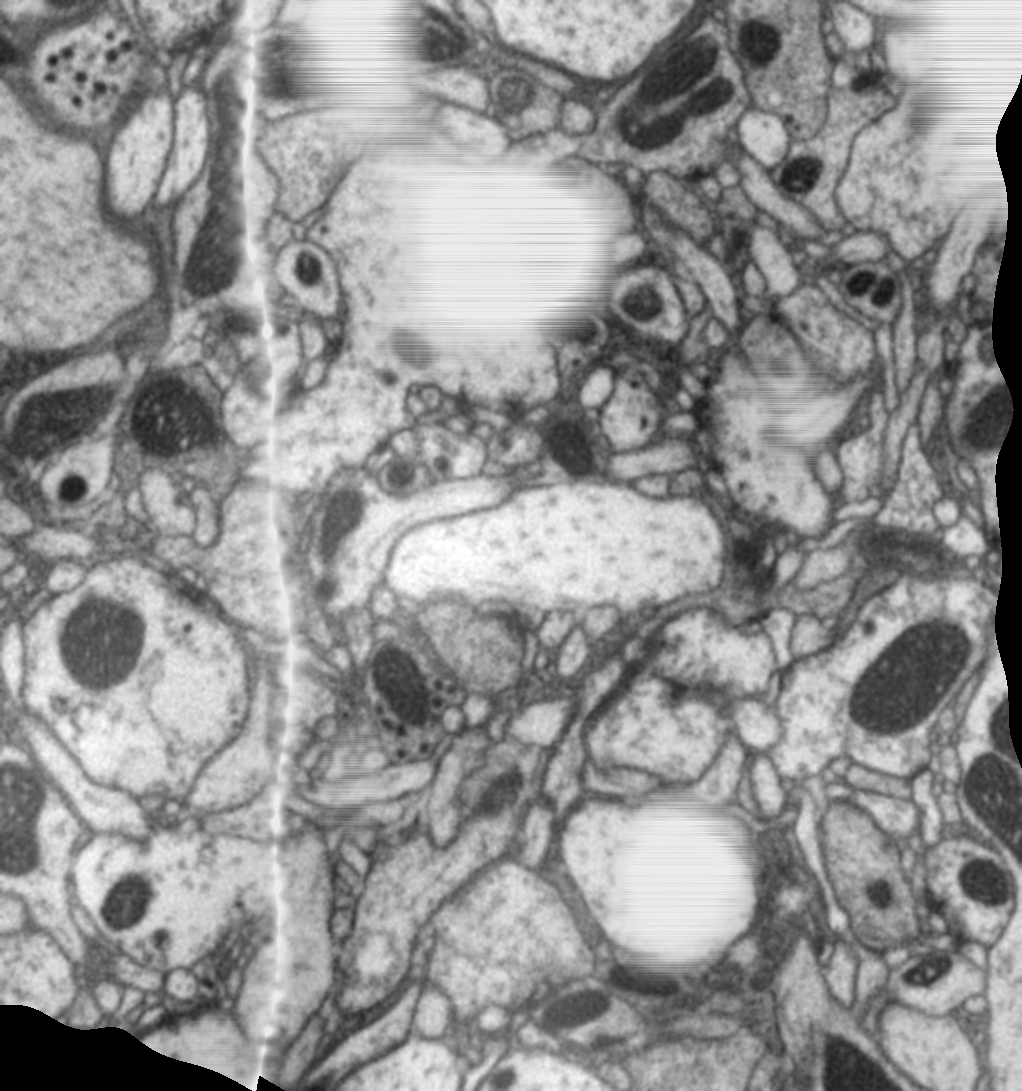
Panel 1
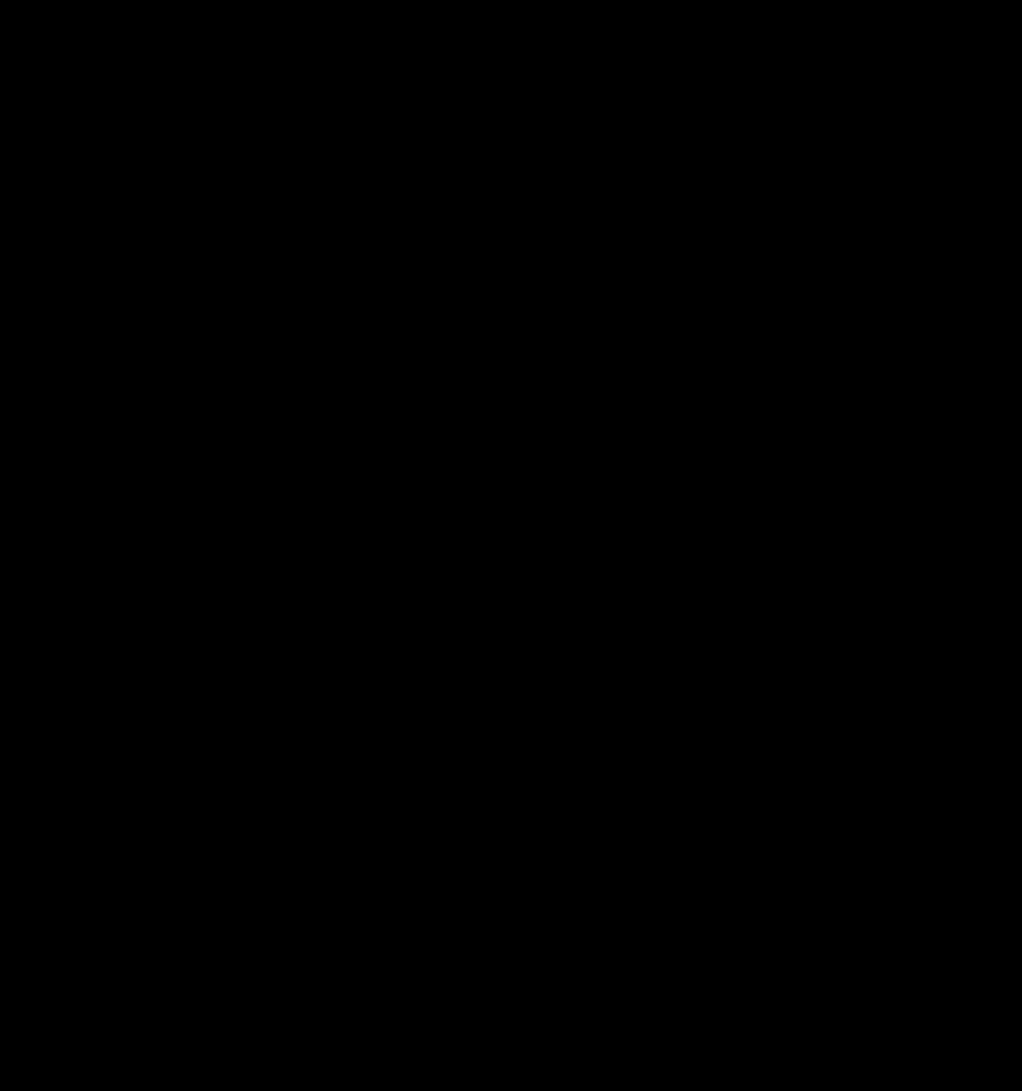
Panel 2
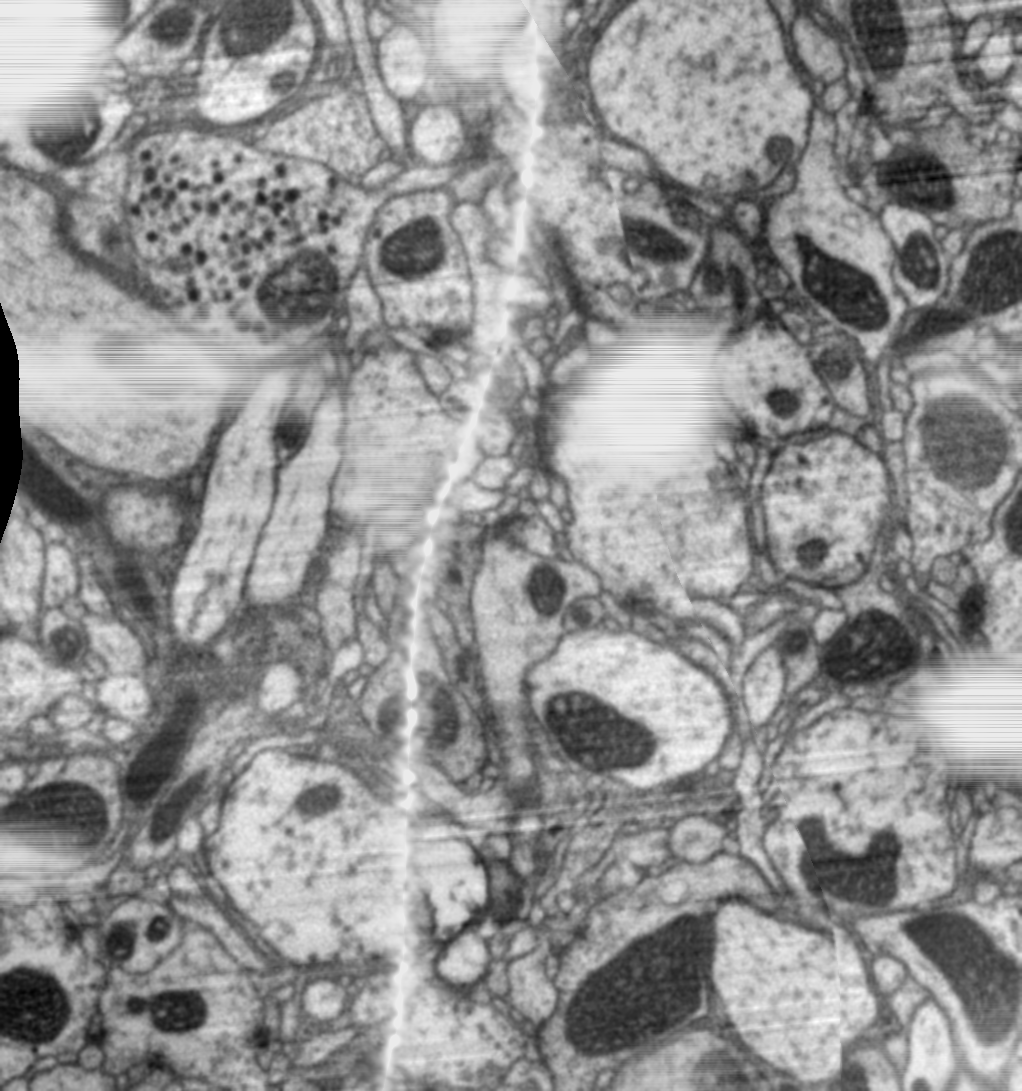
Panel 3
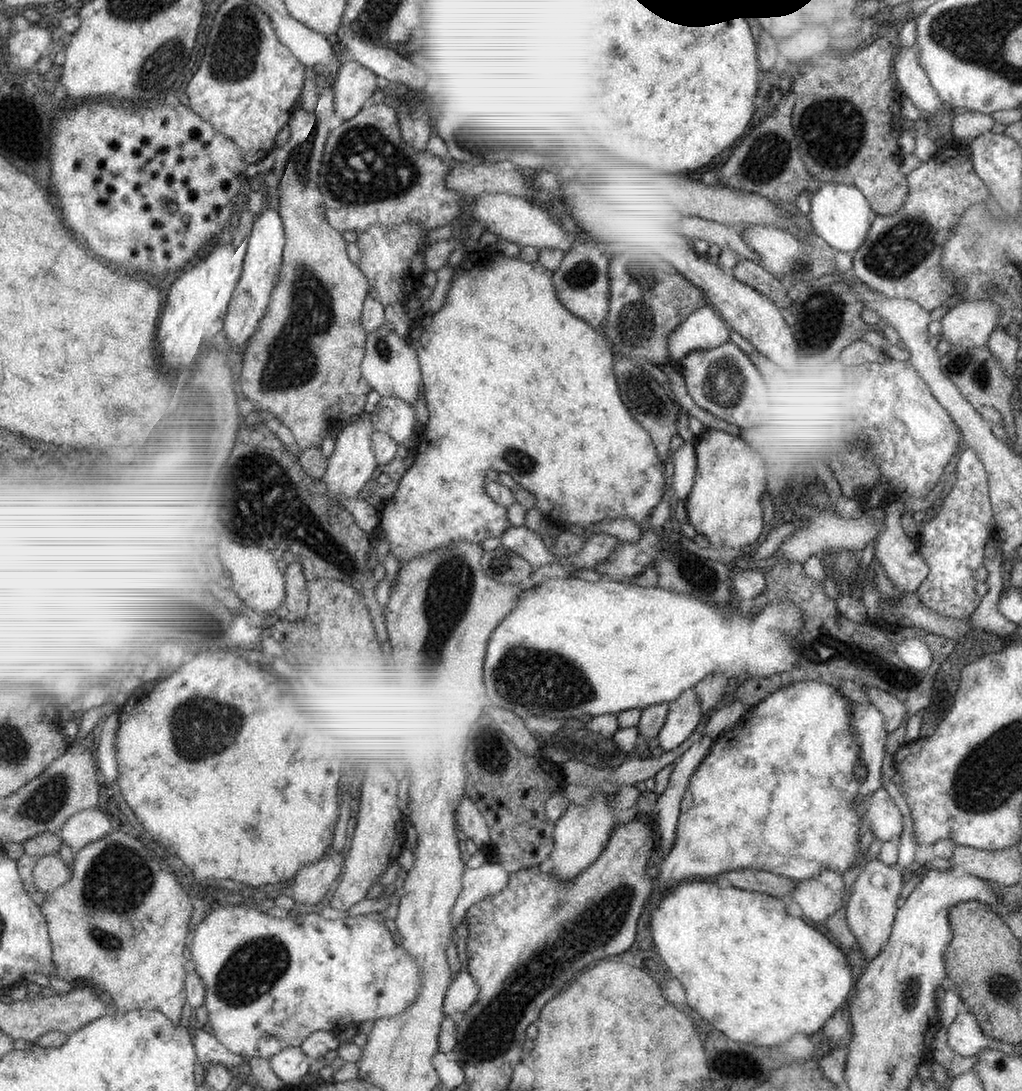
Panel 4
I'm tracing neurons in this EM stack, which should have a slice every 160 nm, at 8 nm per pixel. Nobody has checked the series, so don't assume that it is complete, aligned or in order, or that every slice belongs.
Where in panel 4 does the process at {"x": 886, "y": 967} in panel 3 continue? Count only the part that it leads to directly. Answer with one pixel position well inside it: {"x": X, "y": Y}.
{"x": 820, "y": 896}

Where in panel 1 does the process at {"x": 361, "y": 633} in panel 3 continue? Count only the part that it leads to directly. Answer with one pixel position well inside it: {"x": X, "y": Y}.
{"x": 207, "y": 506}

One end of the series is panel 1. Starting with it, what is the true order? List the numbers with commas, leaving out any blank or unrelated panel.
1, 4, 3

